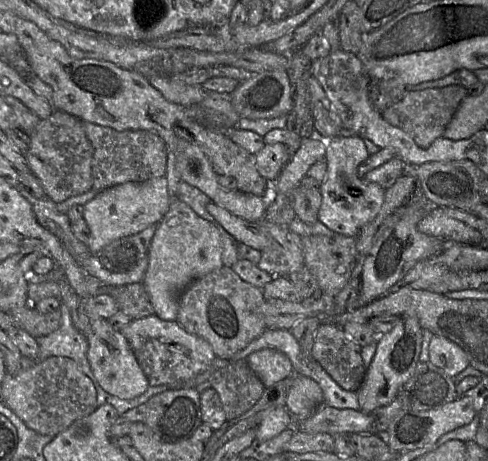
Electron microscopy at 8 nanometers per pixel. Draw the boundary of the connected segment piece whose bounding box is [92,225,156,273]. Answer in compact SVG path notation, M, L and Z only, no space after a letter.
M150 225L137 234L114 240L92 255L98 259L107 258L118 273L128 272L147 256L155 232L156 226Z

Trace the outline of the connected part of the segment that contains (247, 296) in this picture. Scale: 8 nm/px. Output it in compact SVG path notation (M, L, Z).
M221 267L211 273L194 280L179 296L179 310L176 322L188 333L203 338L212 347L216 357L231 360L232 357L245 348L252 340L266 330L262 314L262 304L265 301L261 289L243 281L229 267Z

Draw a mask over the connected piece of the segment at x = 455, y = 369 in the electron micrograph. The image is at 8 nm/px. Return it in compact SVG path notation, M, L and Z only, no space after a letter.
M433 335L430 340L429 362L442 369L451 378L469 366L469 359L464 350L439 335Z

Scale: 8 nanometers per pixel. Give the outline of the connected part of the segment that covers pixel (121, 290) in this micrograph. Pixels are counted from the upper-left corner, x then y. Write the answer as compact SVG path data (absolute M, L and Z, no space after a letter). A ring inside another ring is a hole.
M142 282L121 286L104 286L100 293L109 294L118 304L119 311L131 319L139 319L154 314L153 306Z

